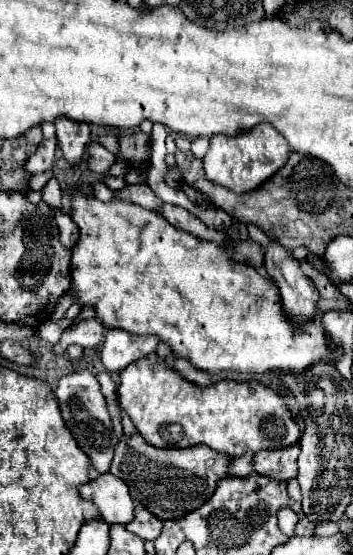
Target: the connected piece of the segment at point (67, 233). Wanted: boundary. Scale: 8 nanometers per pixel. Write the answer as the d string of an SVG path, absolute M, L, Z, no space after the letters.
M54 210L54 218L56 218L58 226L60 226L60 242L64 242L64 246L66 246L68 250L72 250L74 244L76 244L76 232L78 232L76 224L72 222L70 216L66 216L66 214L60 212L60 210Z

